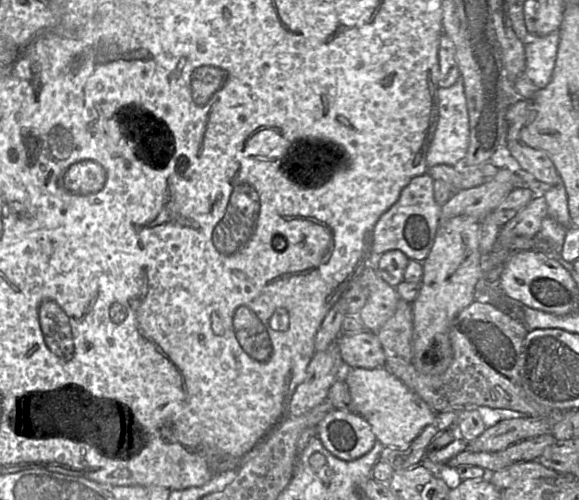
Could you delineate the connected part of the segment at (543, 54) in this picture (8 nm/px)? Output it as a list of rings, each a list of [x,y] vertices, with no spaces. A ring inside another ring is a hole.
[[[559,31],[546,36],[530,36],[525,42],[525,73],[542,89],[552,78],[559,46]]]

